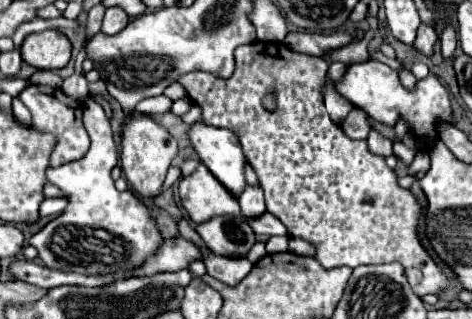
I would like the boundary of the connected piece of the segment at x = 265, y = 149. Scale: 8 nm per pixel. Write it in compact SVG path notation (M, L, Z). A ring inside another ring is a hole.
M250 43L234 51L236 69L232 77L222 79L206 71L186 73L178 79L188 91L188 97L202 105L202 121L214 127L226 127L234 131L244 149L246 161L258 175L264 189L266 209L278 217L290 237L304 239L314 245L318 263L324 269L334 267L358 267L358 265L380 265L398 261L416 295L442 295L452 285L442 267L430 257L418 239L418 219L422 205L410 189L398 185L396 171L386 165L384 155L376 155L368 149L366 139L350 139L342 125L334 123L324 109L324 75L326 61L314 59L314 55L300 55L290 51L284 43ZM268 93L274 93L276 109L268 111L262 101Z

